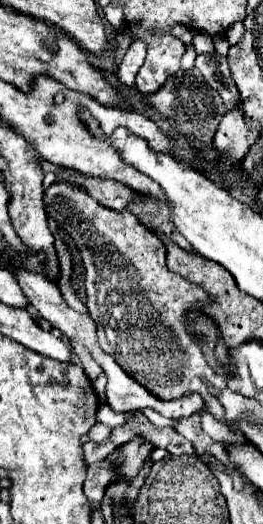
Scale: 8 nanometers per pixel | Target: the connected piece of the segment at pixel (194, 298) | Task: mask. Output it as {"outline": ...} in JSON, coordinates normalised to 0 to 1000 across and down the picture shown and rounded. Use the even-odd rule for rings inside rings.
{"outline":[[[209,349],[171,365],[171,391],[179,391],[179,410],[202,414],[217,429],[285,460],[293,479],[308,487],[308,502],[323,510],[331,590],[354,613],[369,616],[369,643],[392,670],[430,677],[430,685],[460,697],[468,708],[483,708],[521,731],[536,731],[605,761],[681,761],[719,750],[764,750],[787,784],[817,792],[817,800],[863,807],[909,826],[909,815],[894,815],[894,807],[856,800],[840,769],[787,746],[779,731],[764,727],[787,723],[817,739],[848,742],[863,739],[863,719],[840,708],[810,708],[787,697],[764,658],[749,655],[749,647],[734,647],[719,624],[703,620],[703,594],[711,590],[764,594],[764,582],[795,578],[795,563],[779,563],[779,555],[749,548],[749,540],[719,540],[719,532],[643,517],[627,502],[627,475],[620,475],[627,468],[506,406],[414,403],[384,395],[361,380],[323,372],[323,365],[278,361],[255,349]]]}

